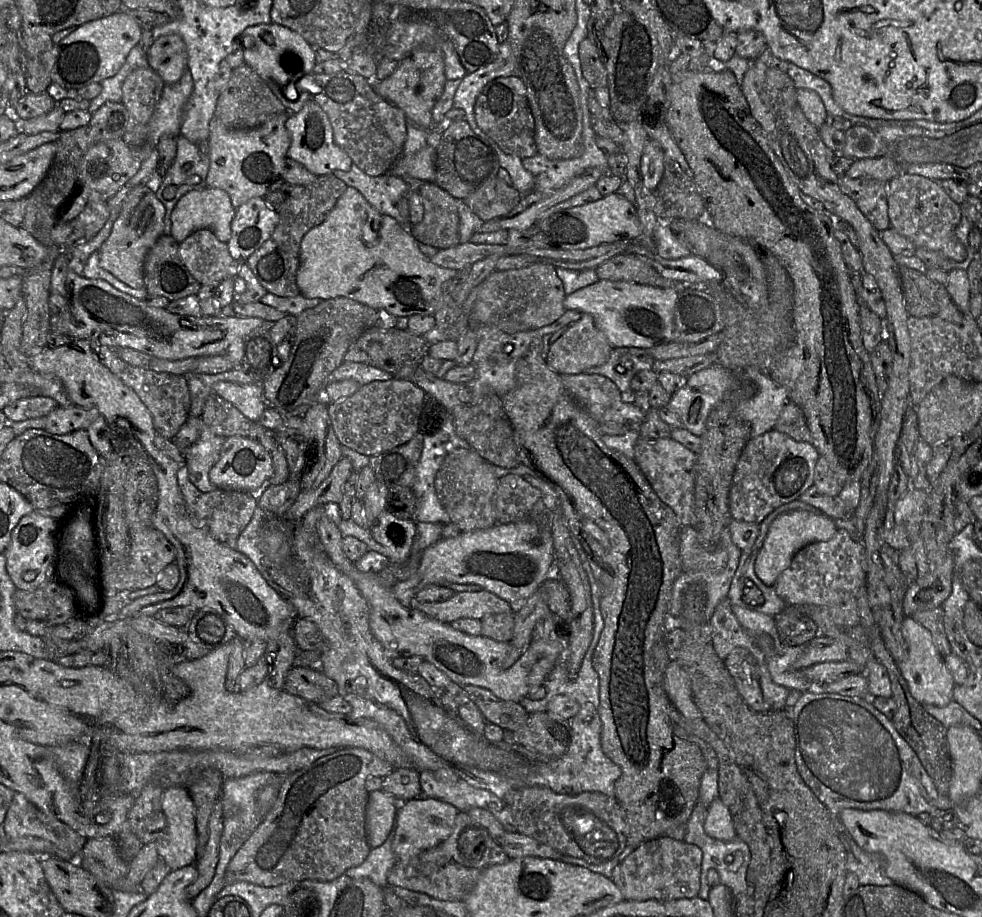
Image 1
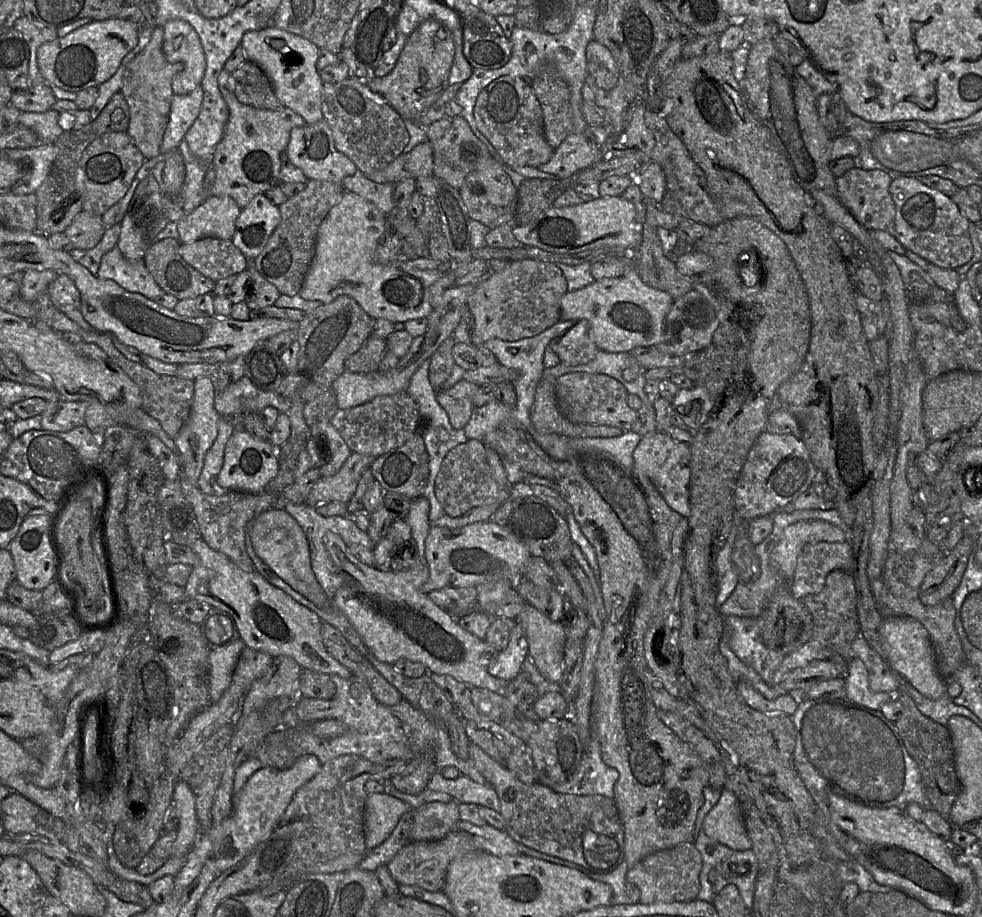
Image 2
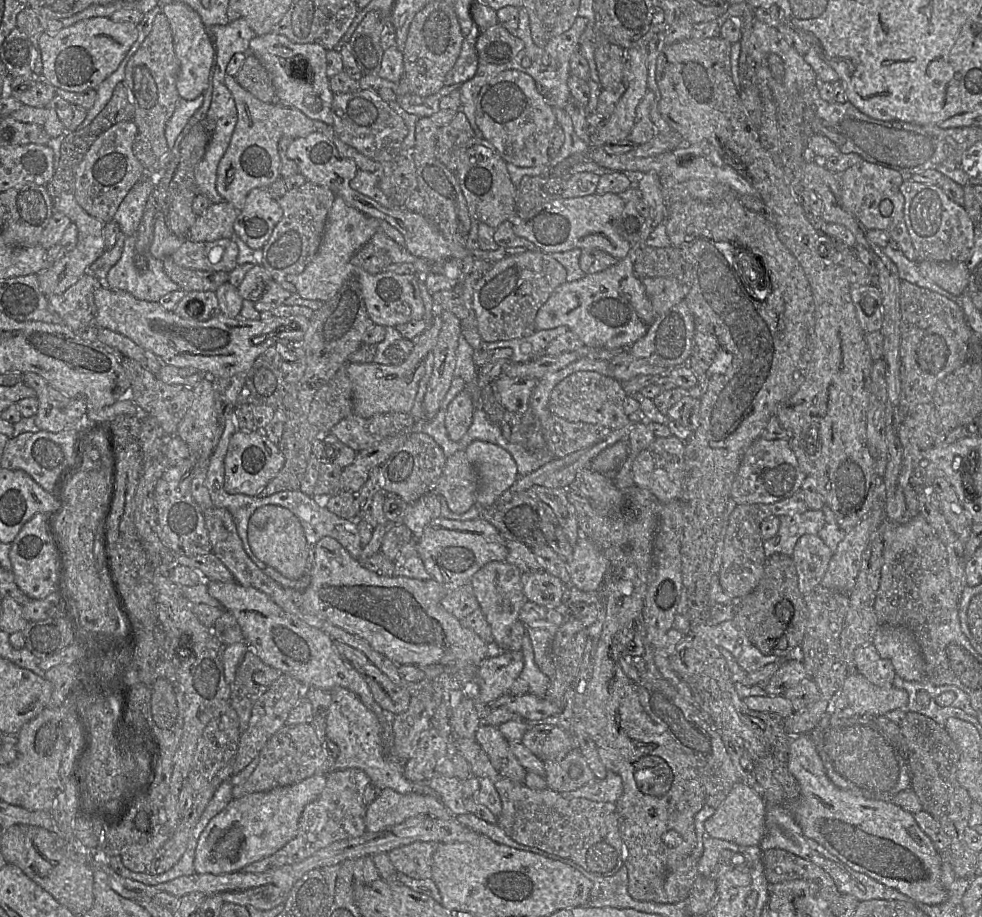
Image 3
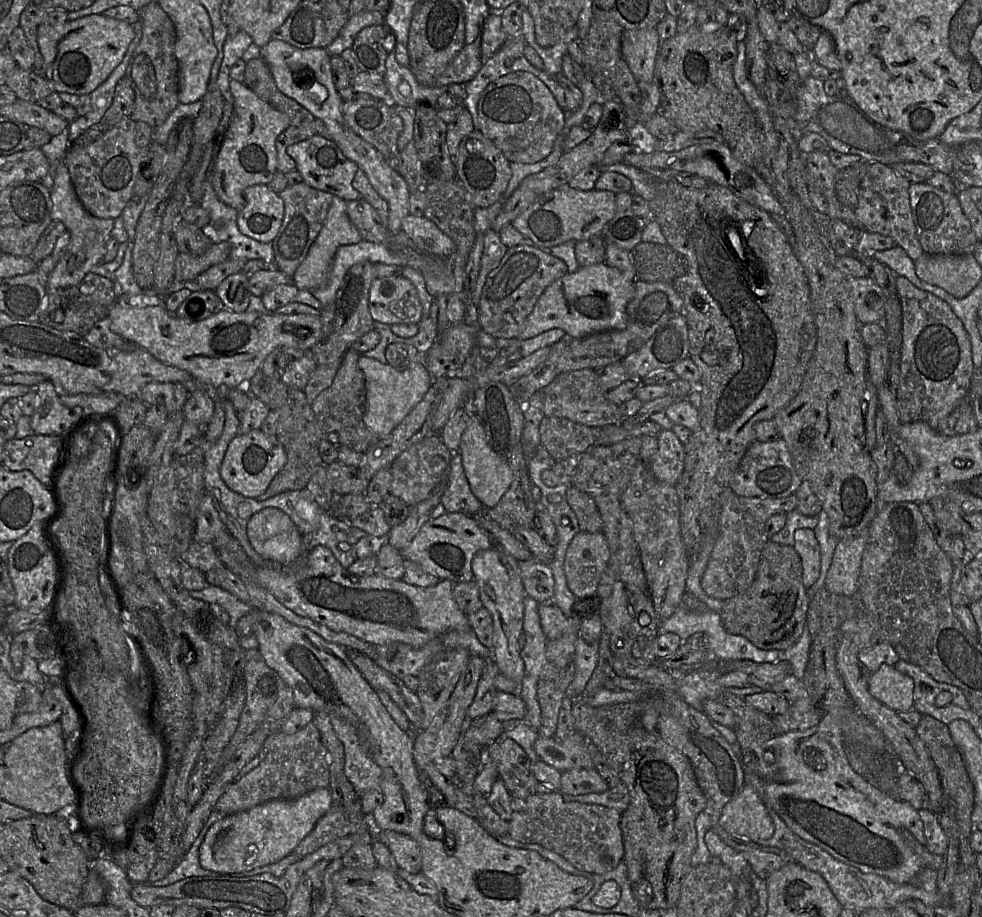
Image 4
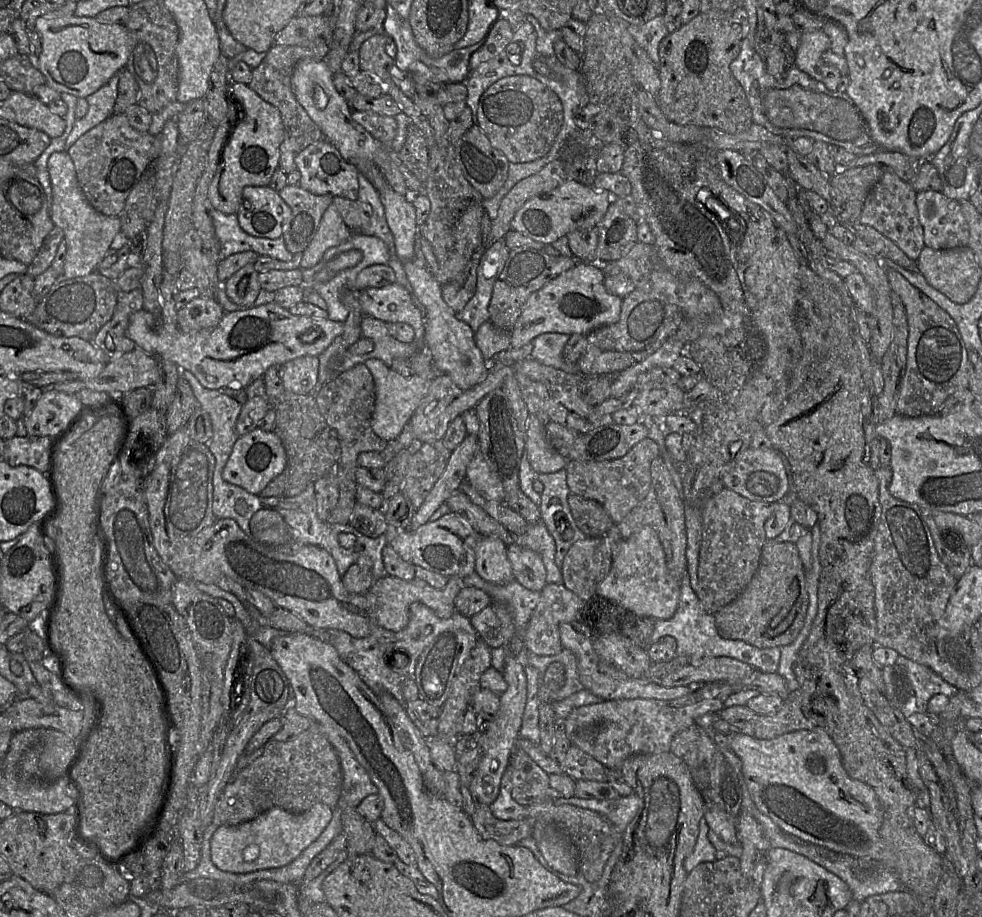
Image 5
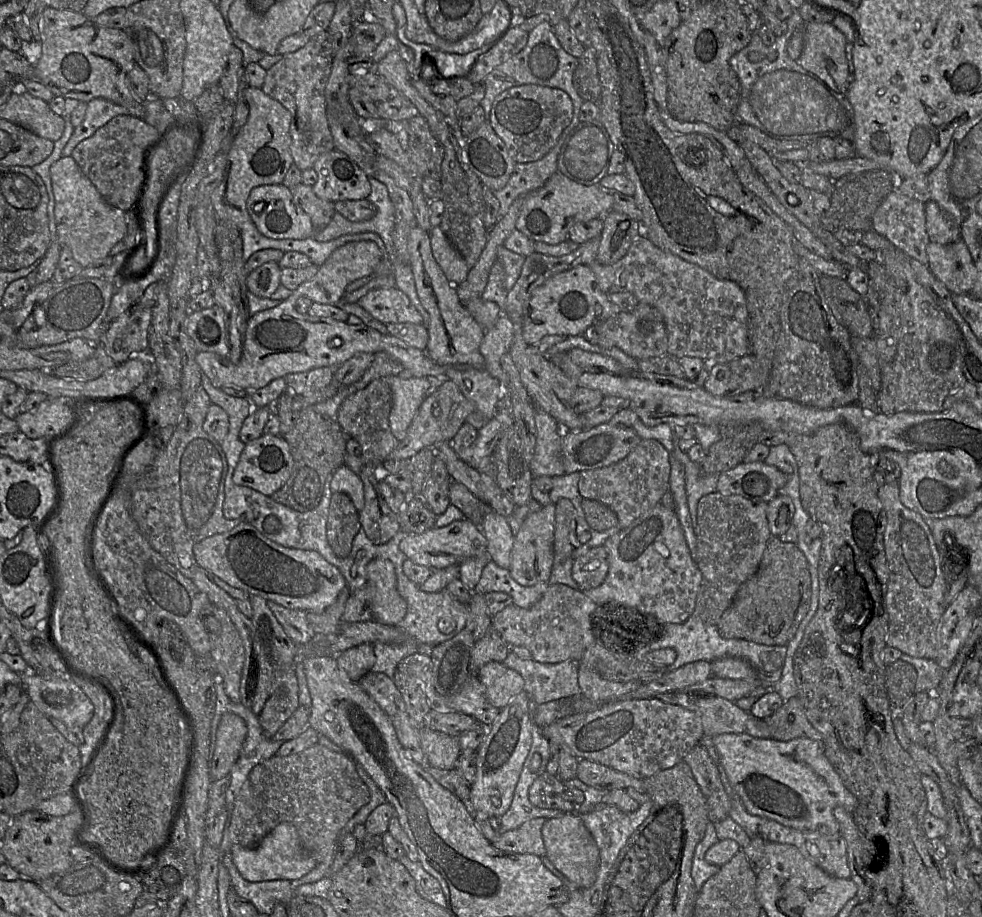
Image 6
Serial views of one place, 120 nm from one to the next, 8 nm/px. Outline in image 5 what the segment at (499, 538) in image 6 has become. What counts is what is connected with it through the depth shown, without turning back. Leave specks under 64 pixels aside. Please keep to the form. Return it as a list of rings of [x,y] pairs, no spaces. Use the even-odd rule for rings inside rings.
[[[481,537],[476,546],[475,571],[484,580],[499,585],[514,580],[508,545],[498,537]]]

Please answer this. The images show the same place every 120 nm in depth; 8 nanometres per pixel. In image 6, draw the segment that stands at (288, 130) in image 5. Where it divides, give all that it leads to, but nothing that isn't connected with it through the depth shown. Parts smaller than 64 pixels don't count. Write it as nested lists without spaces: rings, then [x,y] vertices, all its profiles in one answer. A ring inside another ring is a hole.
[[[322,31],[311,37],[302,48],[281,55],[281,59],[266,70],[261,87],[265,94],[277,100],[290,112],[290,153],[293,164],[301,171],[312,168],[321,154],[334,149],[324,95],[332,58],[331,37],[326,31]]]

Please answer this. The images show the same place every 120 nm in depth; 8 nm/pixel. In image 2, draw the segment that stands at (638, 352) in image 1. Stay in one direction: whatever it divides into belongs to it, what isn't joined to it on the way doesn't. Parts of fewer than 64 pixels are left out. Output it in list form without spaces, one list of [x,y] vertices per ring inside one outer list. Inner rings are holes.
[[[601,351],[589,362],[576,366],[559,363],[554,367],[545,368],[543,379],[556,381],[558,377],[570,372],[586,372],[606,374],[619,381],[629,394],[635,394],[642,404],[652,404],[652,397],[647,396],[643,388],[646,383],[643,367],[629,352]]]

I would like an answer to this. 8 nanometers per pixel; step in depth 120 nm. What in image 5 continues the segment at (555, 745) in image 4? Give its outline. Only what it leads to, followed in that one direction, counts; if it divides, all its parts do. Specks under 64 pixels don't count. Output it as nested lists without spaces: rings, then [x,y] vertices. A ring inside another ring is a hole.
[[[571,745],[565,757],[558,763],[563,773],[575,781],[607,781],[607,768],[577,746]]]

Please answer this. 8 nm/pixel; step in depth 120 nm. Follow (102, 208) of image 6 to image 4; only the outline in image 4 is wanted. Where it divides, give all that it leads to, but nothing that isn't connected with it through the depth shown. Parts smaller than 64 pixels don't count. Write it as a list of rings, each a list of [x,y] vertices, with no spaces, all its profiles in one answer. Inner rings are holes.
[[[64,159],[59,162],[56,168],[50,197],[52,201],[51,219],[61,221],[70,232],[70,242],[46,283],[47,289],[59,289],[78,284],[93,266],[103,263],[106,244],[111,237],[114,226],[114,219],[95,217],[84,208],[77,197]]]

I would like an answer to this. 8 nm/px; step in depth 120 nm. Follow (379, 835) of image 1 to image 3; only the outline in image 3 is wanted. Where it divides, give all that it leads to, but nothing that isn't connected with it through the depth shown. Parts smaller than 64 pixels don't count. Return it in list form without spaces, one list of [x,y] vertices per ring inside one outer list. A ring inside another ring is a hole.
[[[387,788],[381,790],[380,796],[368,805],[366,829],[375,833],[385,831],[409,818],[421,815],[443,821],[456,820],[436,796],[413,791],[400,794]]]

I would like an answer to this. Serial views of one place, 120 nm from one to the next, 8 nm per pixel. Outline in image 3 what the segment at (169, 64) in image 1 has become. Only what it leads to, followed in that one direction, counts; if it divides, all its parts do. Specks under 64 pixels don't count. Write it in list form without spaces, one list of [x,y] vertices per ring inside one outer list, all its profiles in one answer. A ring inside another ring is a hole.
[[[182,2],[167,3],[163,6],[162,13],[169,21],[174,51],[180,65],[176,85],[178,94],[185,100],[194,100],[201,94],[204,94],[208,87],[209,74],[215,61],[213,43],[201,17],[187,4]]]

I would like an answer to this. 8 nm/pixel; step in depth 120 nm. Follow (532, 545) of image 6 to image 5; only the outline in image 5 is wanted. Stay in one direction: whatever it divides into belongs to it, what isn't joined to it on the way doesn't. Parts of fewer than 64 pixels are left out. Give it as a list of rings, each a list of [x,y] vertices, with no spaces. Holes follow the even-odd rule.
[[[516,543],[508,545],[514,579],[522,586],[541,592],[547,583],[547,571],[541,556],[533,550]]]

